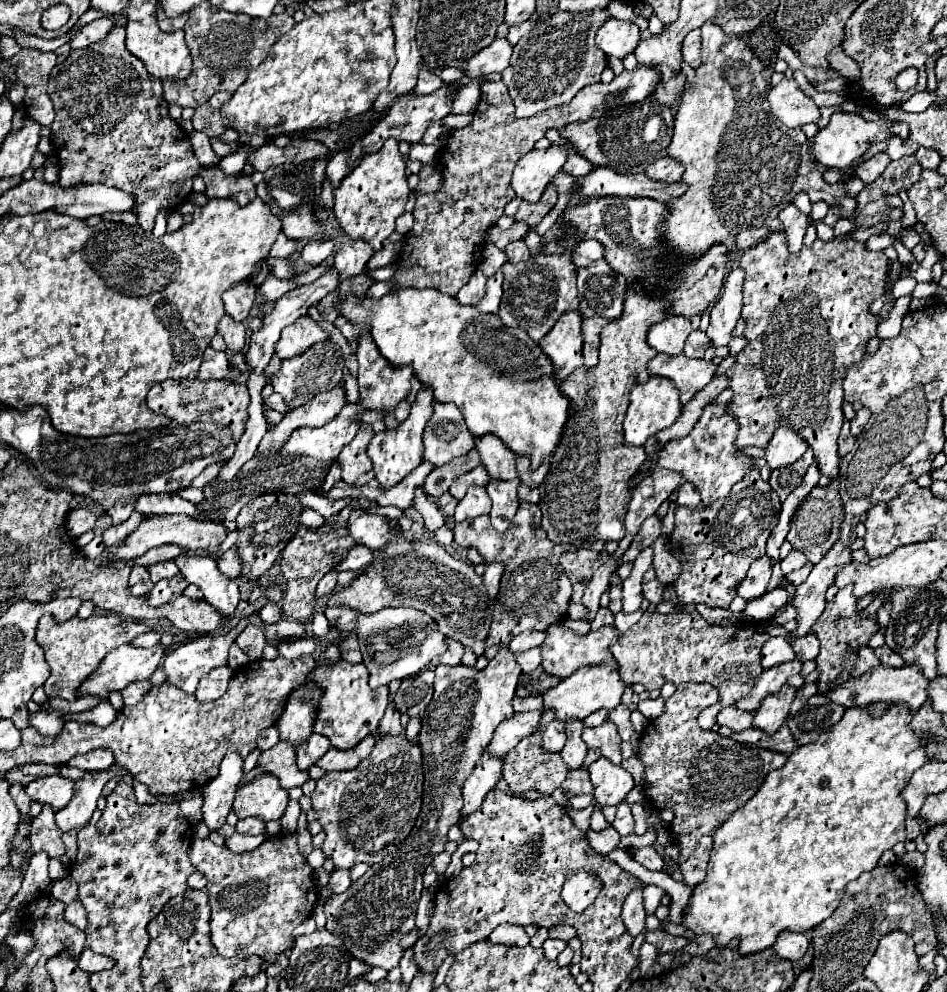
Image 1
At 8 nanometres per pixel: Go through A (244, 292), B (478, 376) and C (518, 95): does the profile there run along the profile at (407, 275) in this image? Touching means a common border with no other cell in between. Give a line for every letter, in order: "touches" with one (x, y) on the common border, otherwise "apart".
A: apart
B: touches (426, 287)
C: touches (545, 109)

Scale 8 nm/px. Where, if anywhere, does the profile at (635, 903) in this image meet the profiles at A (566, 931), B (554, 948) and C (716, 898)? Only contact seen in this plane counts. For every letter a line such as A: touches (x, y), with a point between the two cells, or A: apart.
A: apart
B: apart
C: apart

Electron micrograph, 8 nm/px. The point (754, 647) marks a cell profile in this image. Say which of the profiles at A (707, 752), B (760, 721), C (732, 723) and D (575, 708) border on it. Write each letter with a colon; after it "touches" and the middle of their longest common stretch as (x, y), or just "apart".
A: touches (707, 706)
B: apart
C: touches (721, 709)
D: touches (620, 676)

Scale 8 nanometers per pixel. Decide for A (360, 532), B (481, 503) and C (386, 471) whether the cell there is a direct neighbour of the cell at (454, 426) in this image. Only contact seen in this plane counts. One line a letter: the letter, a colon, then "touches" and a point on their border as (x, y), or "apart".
A: apart
B: apart
C: touches (423, 431)

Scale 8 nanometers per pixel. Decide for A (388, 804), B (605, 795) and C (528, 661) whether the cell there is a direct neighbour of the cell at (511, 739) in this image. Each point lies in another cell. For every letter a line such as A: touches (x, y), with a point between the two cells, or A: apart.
A: apart
B: apart
C: apart

